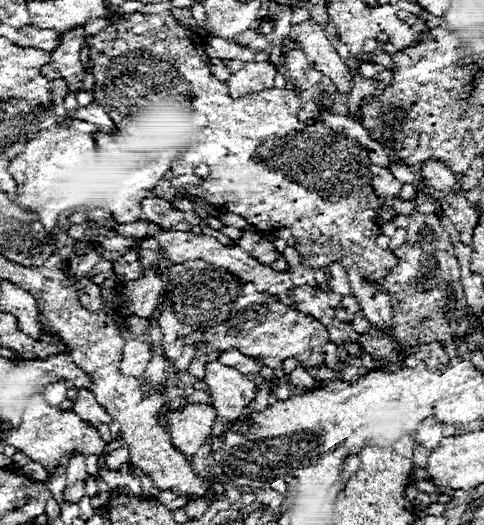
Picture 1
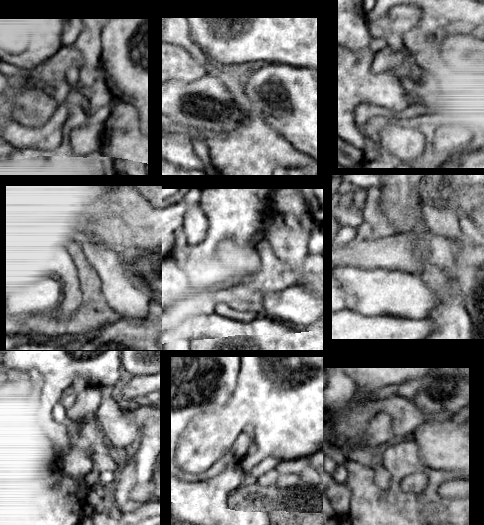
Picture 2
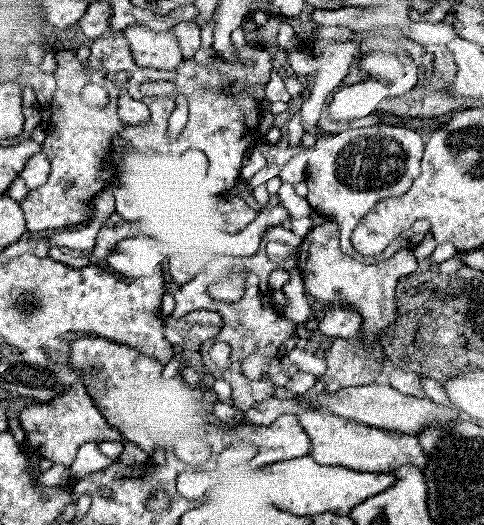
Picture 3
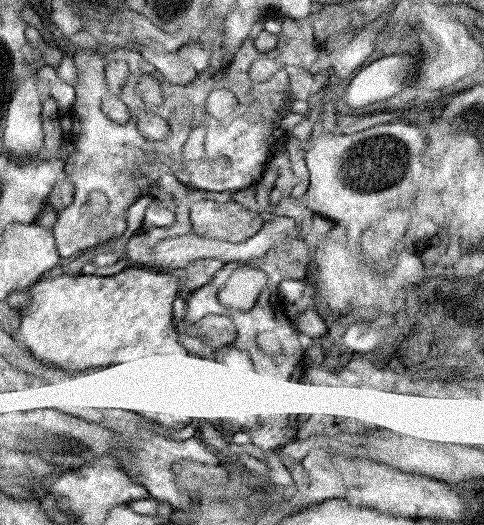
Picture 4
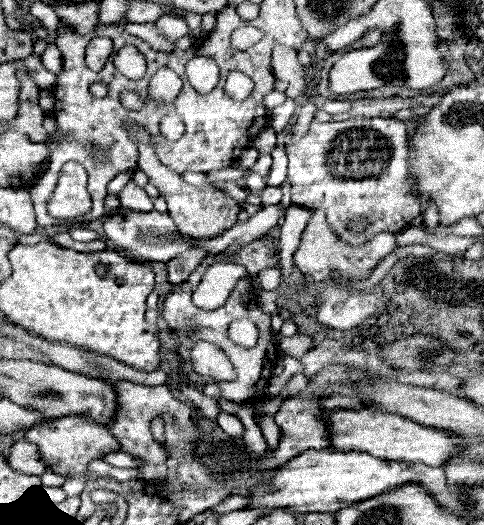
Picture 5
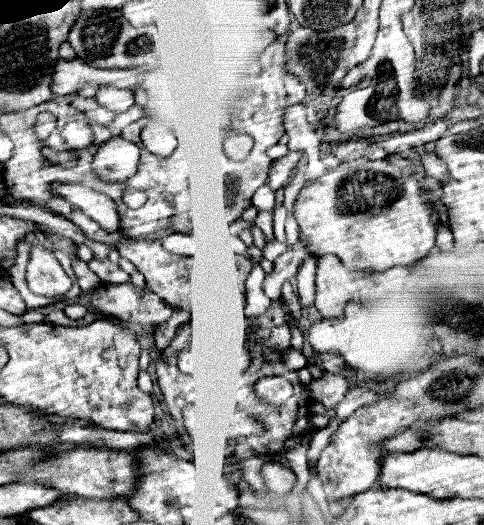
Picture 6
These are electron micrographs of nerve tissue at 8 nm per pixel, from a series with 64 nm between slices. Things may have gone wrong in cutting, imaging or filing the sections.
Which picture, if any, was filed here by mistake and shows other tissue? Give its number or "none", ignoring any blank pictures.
1

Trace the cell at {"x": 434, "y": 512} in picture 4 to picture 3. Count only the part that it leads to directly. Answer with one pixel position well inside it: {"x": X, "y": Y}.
{"x": 336, "y": 441}

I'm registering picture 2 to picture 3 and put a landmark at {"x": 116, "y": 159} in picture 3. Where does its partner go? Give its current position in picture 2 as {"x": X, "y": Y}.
{"x": 275, "y": 208}

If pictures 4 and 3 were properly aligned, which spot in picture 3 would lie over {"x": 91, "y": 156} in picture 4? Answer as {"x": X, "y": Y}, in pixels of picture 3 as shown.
{"x": 68, "y": 140}

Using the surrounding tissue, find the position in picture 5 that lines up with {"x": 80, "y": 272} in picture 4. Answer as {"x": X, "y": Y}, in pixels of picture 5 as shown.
{"x": 56, "y": 243}

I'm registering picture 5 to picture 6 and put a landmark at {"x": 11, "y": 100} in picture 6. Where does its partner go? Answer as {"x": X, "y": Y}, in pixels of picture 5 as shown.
{"x": 69, "y": 21}

